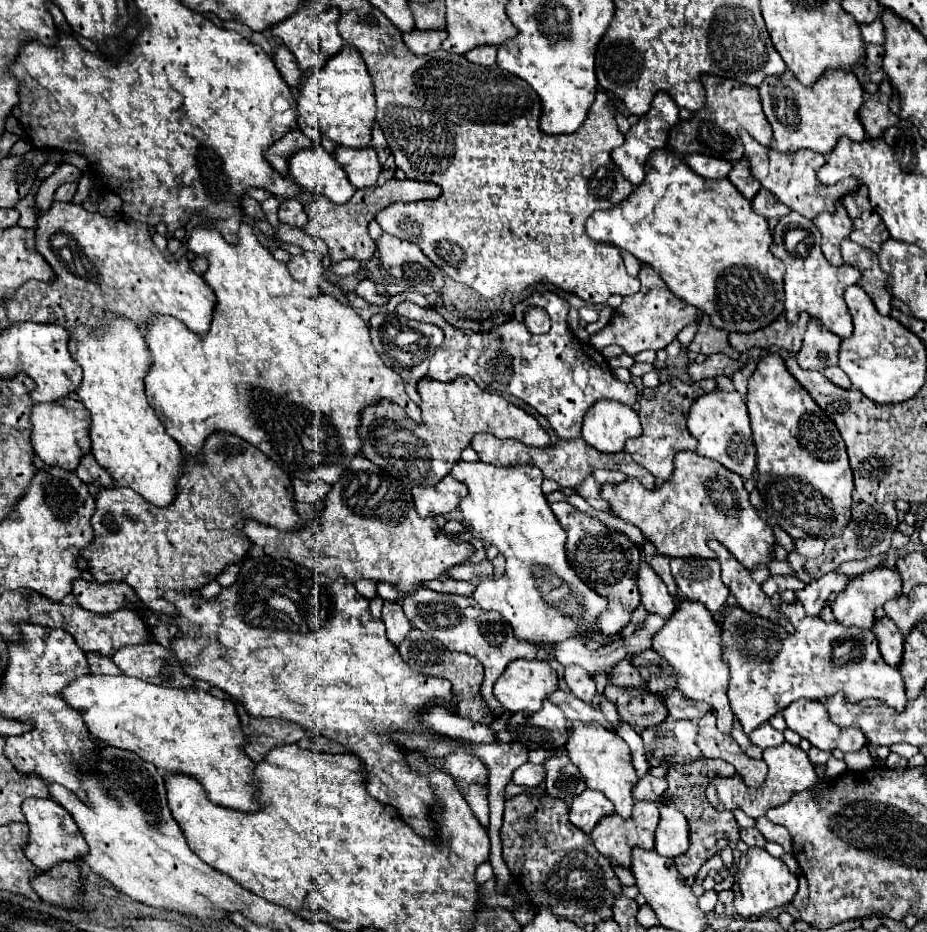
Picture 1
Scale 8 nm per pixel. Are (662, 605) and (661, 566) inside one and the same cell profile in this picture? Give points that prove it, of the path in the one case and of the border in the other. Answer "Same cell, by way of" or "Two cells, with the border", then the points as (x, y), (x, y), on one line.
Two cells, with the border (642, 560), (646, 561), (654, 569), (654, 572), (660, 576), (662, 582), (666, 585), (668, 592), (678, 600)

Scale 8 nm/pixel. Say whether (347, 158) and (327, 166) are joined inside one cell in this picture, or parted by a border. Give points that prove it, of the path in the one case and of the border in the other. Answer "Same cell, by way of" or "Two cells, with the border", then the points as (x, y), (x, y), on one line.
Two cells, with the border (333, 154), (335, 156), (335, 159), (338, 161), (338, 164), (342, 166), (343, 171), (346, 172), (347, 179), (350, 179), (350, 182), (357, 189)

